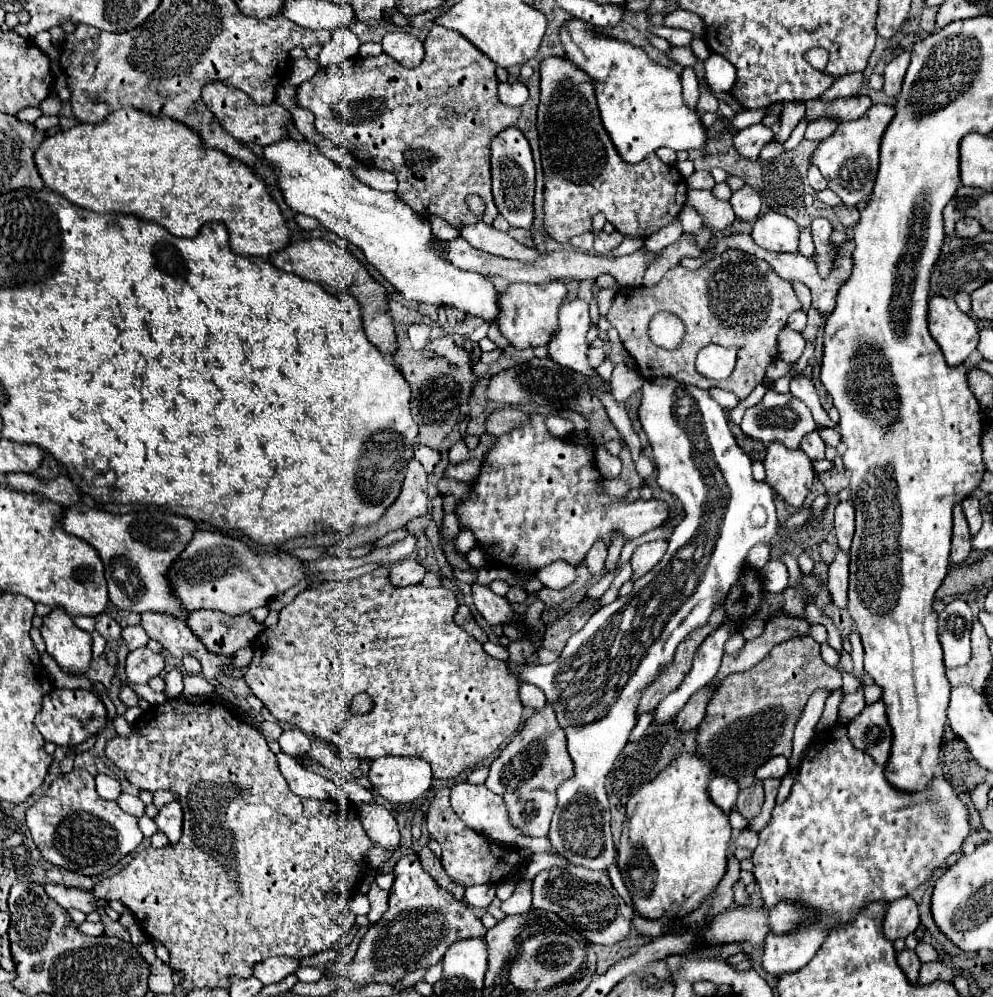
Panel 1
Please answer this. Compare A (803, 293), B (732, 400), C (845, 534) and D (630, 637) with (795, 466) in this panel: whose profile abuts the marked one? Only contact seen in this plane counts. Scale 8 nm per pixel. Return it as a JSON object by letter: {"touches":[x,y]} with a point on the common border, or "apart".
{"A":"apart","B":"apart","C":"apart","D":{"touches":[770,487]}}

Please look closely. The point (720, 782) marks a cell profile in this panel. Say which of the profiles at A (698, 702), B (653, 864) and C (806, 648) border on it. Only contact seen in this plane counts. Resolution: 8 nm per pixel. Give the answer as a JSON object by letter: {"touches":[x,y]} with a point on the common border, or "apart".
{"A":"apart","B":{"touches":[710,797]},"C":{"touches":[726,776]}}

